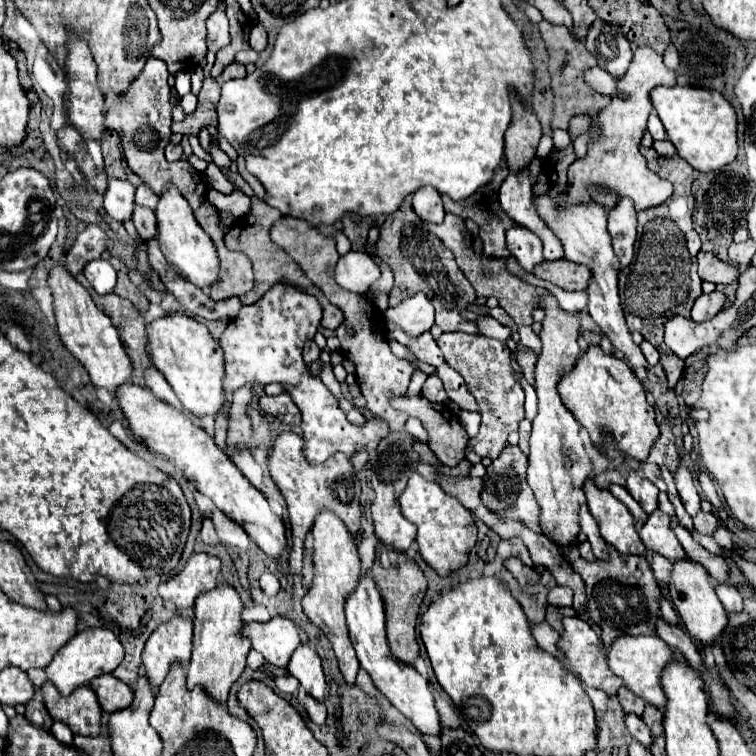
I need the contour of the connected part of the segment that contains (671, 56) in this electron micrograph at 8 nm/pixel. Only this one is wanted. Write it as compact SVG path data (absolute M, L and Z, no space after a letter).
M670 43L663 54L665 66L671 70L676 70L680 64L680 55L675 46Z

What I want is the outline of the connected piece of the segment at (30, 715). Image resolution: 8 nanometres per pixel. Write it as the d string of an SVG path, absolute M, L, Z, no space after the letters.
M39 682L35 684L35 688L37 688L37 692L35 692L35 696L31 698L31 702L27 704L25 718L27 718L27 720L31 720L35 726L39 726L39 728L43 728L43 730L49 730L49 728L51 728L51 724L53 724L53 718L49 716L47 708L43 706L41 692L39 692Z

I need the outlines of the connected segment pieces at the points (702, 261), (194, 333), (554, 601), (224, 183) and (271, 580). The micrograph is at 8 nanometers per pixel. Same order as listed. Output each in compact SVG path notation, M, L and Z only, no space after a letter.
M699 252L697 256L699 260L699 276L705 282L713 282L713 284L729 284L733 280L737 280L739 272L733 270L731 266L727 266L725 262L721 262L715 254L711 252Z
M173 312L151 322L147 326L147 334L151 346L151 362L167 378L177 398L181 400L183 410L193 414L195 418L217 418L223 412L223 406L229 402L223 388L225 358L217 340L211 338L207 326L185 314Z
M555 586L553 590L549 590L549 596L547 596L549 604L551 606L571 606L573 604L573 590L571 588L561 588L561 586Z
M208 163L205 170L206 177L211 181L212 187L223 194L230 194L233 191L233 184L226 179L221 169L214 163Z
M263 574L259 582L261 582L261 588L263 588L265 594L273 596L273 594L279 592L279 580L277 580L277 576L273 576L273 574Z

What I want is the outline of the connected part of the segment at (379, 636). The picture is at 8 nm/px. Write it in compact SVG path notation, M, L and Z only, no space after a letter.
M363 574L357 588L347 596L345 600L345 614L347 614L347 626L349 636L353 642L353 648L357 652L361 668L367 670L377 690L405 716L409 718L421 734L435 734L439 736L439 714L433 704L433 694L429 690L429 682L411 666L399 664L399 660L391 654L387 636L385 636L385 614L383 614L383 600L375 586L375 580L371 574Z

